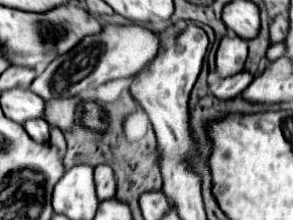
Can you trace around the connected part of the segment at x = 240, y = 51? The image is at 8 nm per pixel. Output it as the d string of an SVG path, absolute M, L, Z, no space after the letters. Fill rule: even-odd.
M234 32L226 34L220 40L220 46L216 52L216 70L220 72L220 76L226 78L240 72L242 64L246 62L246 54L248 54L248 42L236 36Z

